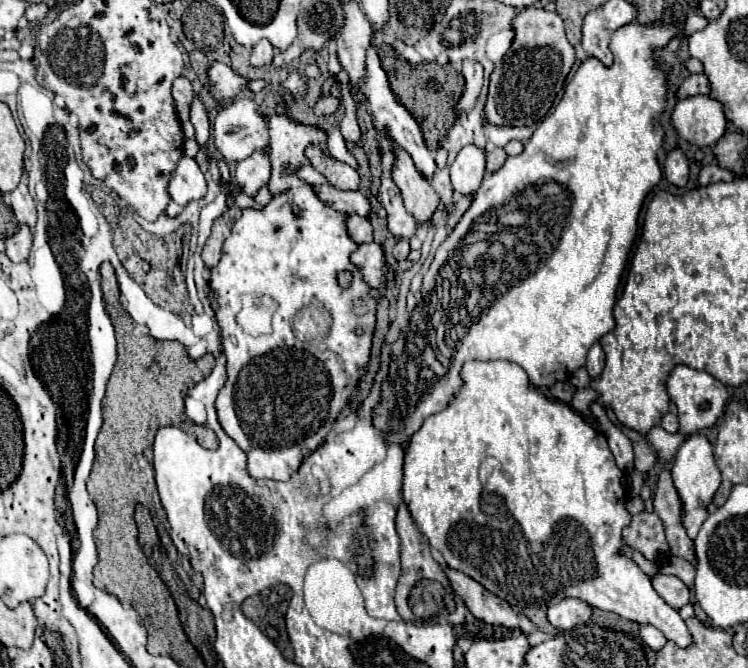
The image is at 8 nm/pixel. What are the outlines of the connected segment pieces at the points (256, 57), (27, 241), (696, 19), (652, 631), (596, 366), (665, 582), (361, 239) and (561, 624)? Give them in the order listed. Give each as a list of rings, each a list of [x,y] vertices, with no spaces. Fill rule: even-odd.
[[[262,39],[254,45],[252,49],[252,57],[250,57],[250,63],[254,67],[264,67],[264,65],[270,65],[272,63],[272,57],[274,57],[274,49],[270,45],[268,39]]]
[[[20,227],[20,231],[12,237],[8,237],[6,241],[6,255],[10,261],[20,263],[28,257],[30,247],[32,247],[32,231],[28,227]]]
[[[686,9],[686,13],[688,13],[688,19],[686,19],[686,25],[684,25],[684,31],[686,31],[684,37],[688,39],[692,33],[702,31],[710,21],[704,15],[700,15],[698,11],[694,11],[694,9]]]
[[[640,625],[640,639],[654,651],[660,651],[666,645],[666,637],[662,635],[662,631],[652,625]]]
[[[598,343],[592,345],[592,349],[588,351],[586,369],[588,369],[592,379],[598,379],[602,375],[602,371],[604,371],[604,351],[602,351],[602,347]]]
[[[656,573],[652,577],[652,585],[656,589],[656,593],[674,609],[680,609],[682,605],[690,603],[690,591],[688,587],[674,575],[666,575],[666,573]]]
[[[350,215],[348,219],[348,233],[356,243],[372,243],[372,225],[368,219]]]
[[[562,599],[560,603],[548,607],[548,621],[560,631],[570,631],[584,625],[590,621],[590,617],[592,607],[582,599]]]

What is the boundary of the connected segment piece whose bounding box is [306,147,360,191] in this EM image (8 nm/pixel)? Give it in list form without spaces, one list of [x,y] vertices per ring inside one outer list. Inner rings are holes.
[[[308,147],[306,149],[306,157],[328,179],[330,185],[334,185],[338,189],[350,189],[350,191],[358,189],[360,175],[352,167],[348,167],[348,165],[332,159],[326,153],[320,153],[318,147]]]

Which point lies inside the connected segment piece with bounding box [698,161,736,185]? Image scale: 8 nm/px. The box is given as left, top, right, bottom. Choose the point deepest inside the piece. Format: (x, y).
(711, 173)

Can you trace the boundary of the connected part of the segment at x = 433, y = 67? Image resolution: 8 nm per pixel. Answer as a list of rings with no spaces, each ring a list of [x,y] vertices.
[[[390,45],[380,47],[380,59],[382,59],[382,67],[388,73],[392,91],[406,105],[406,109],[414,115],[414,119],[420,123],[428,149],[438,149],[440,143],[444,141],[448,129],[454,125],[454,121],[458,117],[456,103],[464,91],[462,75],[450,63],[446,63],[446,65],[438,65],[438,63],[410,65],[406,59],[396,57],[396,53]]]

